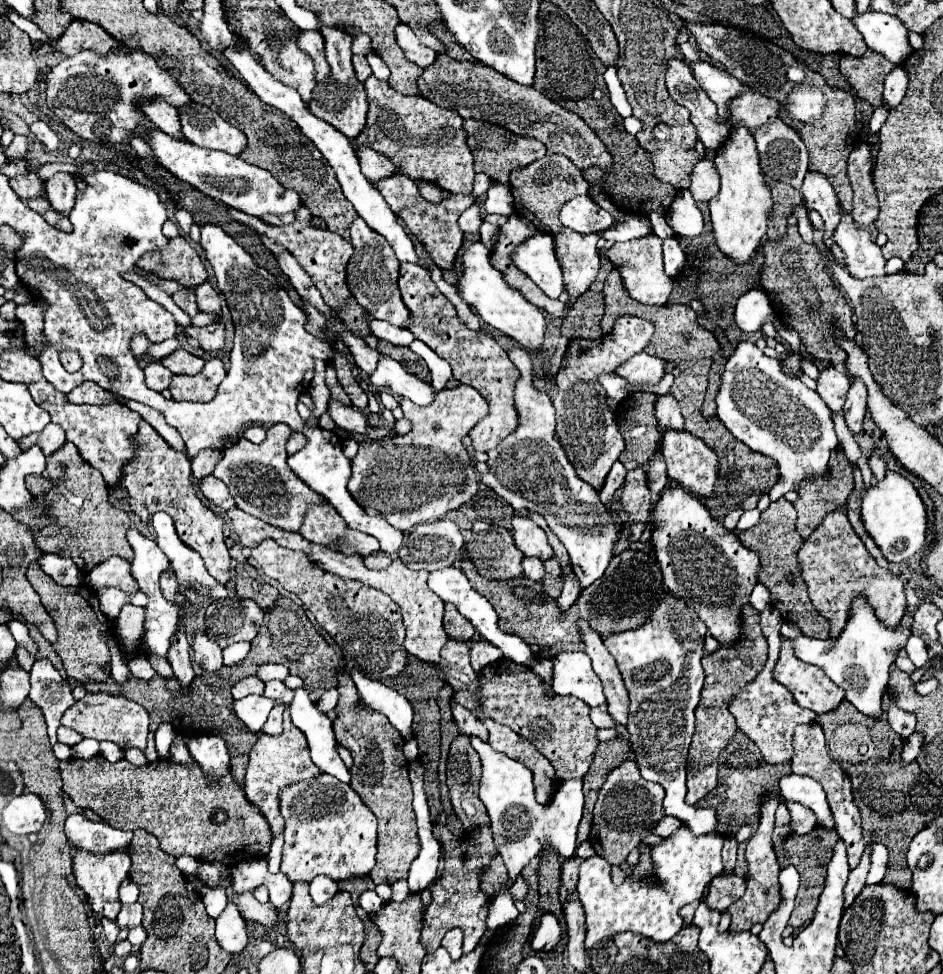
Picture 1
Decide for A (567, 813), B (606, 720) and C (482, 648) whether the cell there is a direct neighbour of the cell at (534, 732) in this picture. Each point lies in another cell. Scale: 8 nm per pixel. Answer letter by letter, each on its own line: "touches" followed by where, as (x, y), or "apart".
A: touches (571, 778)
B: touches (591, 719)
C: touches (489, 664)

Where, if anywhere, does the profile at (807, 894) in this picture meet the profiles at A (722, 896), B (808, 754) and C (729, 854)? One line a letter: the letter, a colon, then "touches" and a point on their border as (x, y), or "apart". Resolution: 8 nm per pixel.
A: apart
B: touches (837, 834)
C: apart

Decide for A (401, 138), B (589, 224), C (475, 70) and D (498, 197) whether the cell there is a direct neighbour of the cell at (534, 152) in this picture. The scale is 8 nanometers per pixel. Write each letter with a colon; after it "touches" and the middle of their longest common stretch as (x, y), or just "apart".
A: touches (469, 146)
B: apart
C: touches (510, 130)
D: touches (500, 182)

